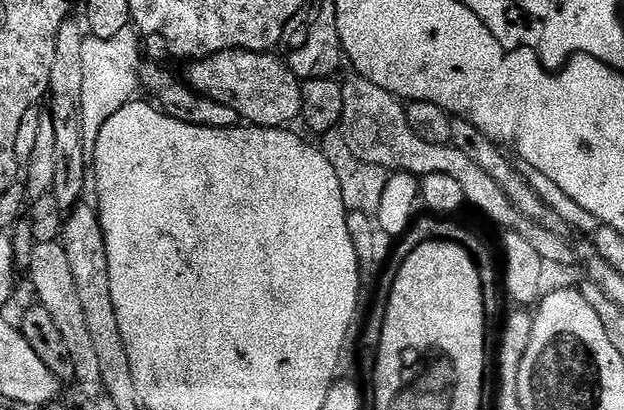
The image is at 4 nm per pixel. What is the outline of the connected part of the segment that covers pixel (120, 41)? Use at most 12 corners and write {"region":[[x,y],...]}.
{"region":[[137,29],[83,43],[84,158],[134,100]]}

